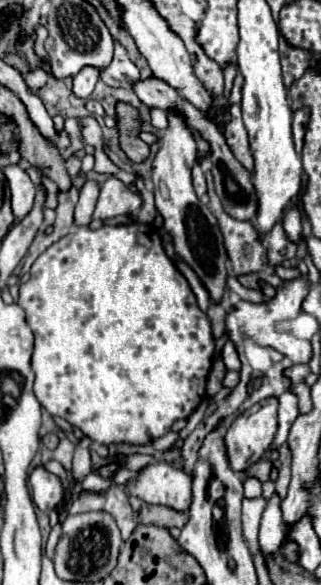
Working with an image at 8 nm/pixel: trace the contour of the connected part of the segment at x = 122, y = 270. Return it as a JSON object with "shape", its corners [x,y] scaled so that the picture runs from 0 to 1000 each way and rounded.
{"shape":[[[402,379],[377,386],[315,386],[302,393],[283,393],[277,386],[246,386],[240,393],[215,397],[171,417],[159,417],[97,455],[90,479],[59,489],[59,513],[53,520],[84,533],[84,554],[109,574],[109,598],[97,612],[97,632],[109,639],[103,670],[128,694],[159,711],[202,715],[221,728],[246,732],[290,759],[470,759],[477,749],[495,749],[520,742],[539,728],[539,721],[564,715],[589,715],[595,704],[620,694],[620,687],[639,680],[639,656],[645,639],[664,622],[670,605],[670,578],[657,568],[657,550],[645,537],[614,523],[614,509],[595,499],[576,472],[545,458],[545,451],[526,444],[526,438],[508,427],[508,414],[495,403],[495,393],[477,383],[445,379]]]}

